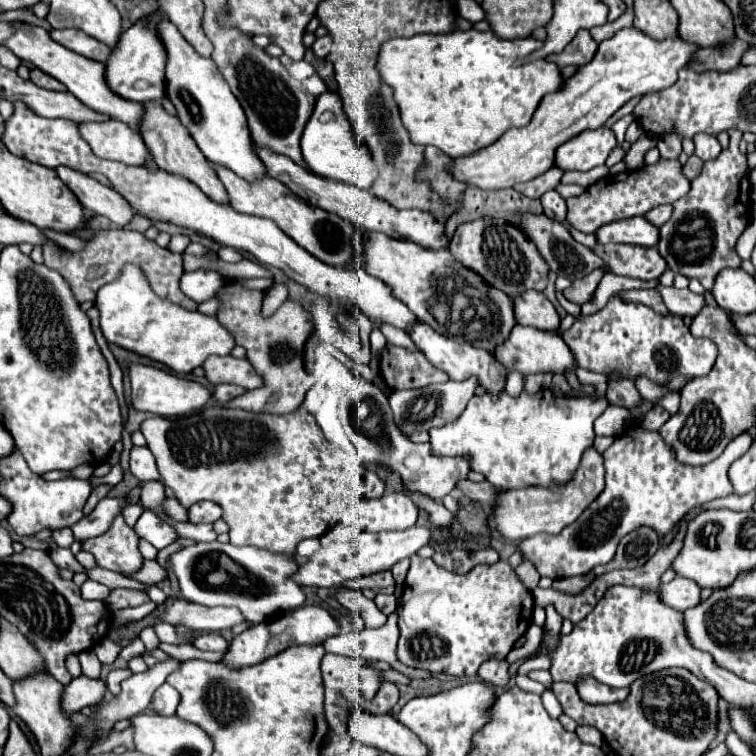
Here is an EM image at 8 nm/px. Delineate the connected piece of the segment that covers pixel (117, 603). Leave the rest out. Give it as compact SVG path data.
M112 590L110 596L104 600L104 604L110 608L110 612L122 610L122 608L134 608L144 602L148 602L148 594L136 592L136 590Z

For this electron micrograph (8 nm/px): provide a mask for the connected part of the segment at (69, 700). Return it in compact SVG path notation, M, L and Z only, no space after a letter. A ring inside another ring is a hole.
M84 674L80 678L74 678L68 686L64 686L62 692L62 712L64 716L72 716L80 712L86 706L96 706L104 700L106 684L102 680L88 680Z

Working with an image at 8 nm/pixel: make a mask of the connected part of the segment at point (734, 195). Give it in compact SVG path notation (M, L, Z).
M730 128L728 134L730 146L718 158L704 162L702 172L692 180L690 192L672 204L672 218L662 224L658 240L658 252L668 268L676 274L698 278L708 292L718 272L742 266L742 258L736 254L736 240L750 224L750 166L746 154L738 148L742 132Z

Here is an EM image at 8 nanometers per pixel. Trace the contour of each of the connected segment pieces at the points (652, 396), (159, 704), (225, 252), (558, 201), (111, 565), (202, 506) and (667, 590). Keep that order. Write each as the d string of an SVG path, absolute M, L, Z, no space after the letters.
M640 376L638 380L634 380L634 384L636 384L636 388L638 388L638 392L646 398L646 400L650 400L650 402L658 402L658 398L660 396L664 396L668 390L664 390L664 386L662 388L656 388L656 384L652 382L650 384L650 380L646 378L646 376Z
M168 682L162 684L154 698L152 698L152 704L150 704L150 710L154 710L156 714L162 714L162 716L174 716L176 714L176 708L180 704L180 696L178 696L178 690L172 688Z
M222 246L222 248L218 250L218 256L220 256L220 260L224 260L224 262L240 262L240 260L244 258L244 254L242 254L240 250L236 250L236 248L226 248L226 246Z
M550 190L542 196L542 206L548 218L558 220L558 222L566 220L566 200L556 190Z
M118 514L112 522L112 526L96 536L84 542L84 550L92 552L98 566L118 572L118 574L134 574L142 568L142 554L138 550L140 536L130 528L122 514Z
M198 502L194 504L190 510L190 522L216 522L218 518L222 518L222 508L220 504L214 502Z
M676 576L670 584L660 586L660 596L668 606L684 612L686 608L694 608L696 604L700 604L700 586L690 578Z

